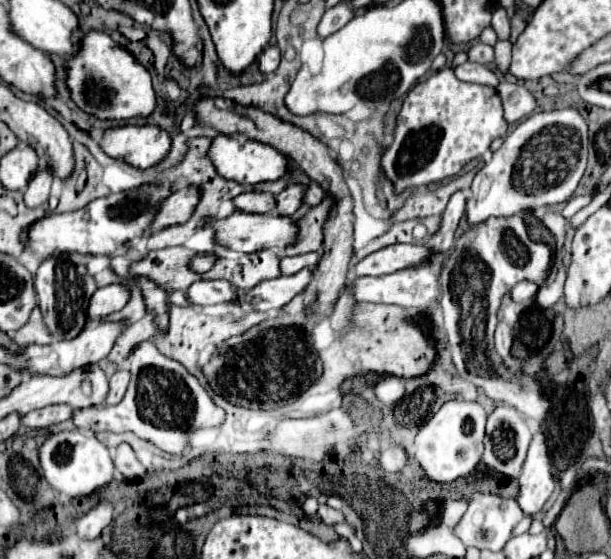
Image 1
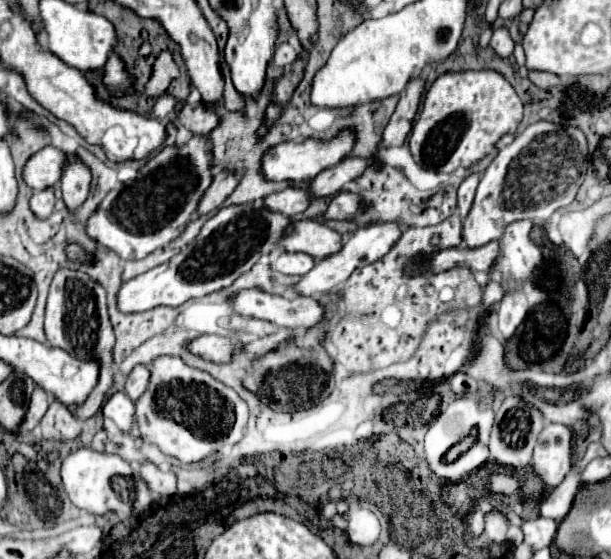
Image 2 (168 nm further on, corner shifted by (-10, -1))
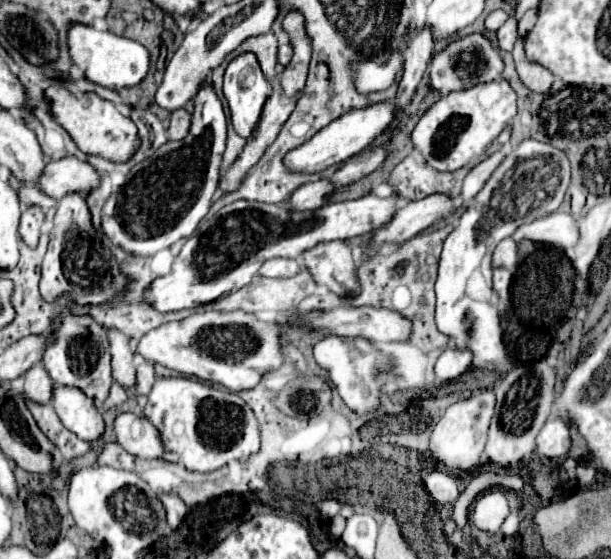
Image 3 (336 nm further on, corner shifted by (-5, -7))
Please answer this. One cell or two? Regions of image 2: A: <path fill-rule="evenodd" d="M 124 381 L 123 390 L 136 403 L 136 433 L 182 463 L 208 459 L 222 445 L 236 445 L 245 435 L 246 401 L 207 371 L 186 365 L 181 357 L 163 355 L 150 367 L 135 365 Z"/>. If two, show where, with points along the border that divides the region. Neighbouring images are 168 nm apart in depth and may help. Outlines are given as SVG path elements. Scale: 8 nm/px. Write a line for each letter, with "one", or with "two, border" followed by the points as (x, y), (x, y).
A: two, border (150, 367), (149, 381), (145, 391), (135, 401)

